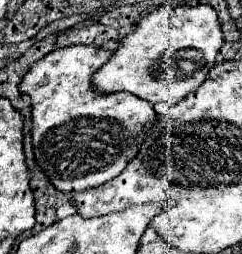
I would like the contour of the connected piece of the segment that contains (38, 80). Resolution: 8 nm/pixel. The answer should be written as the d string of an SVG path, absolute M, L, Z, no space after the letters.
M71 45L65 49L55 49L43 59L39 59L23 77L21 93L31 97L33 115L33 149L37 165L47 173L51 183L63 193L79 193L95 189L113 177L117 177L127 163L137 155L145 135L153 127L157 113L151 103L139 99L131 93L97 93L93 87L93 75L97 69L111 59L111 53L95 45Z

